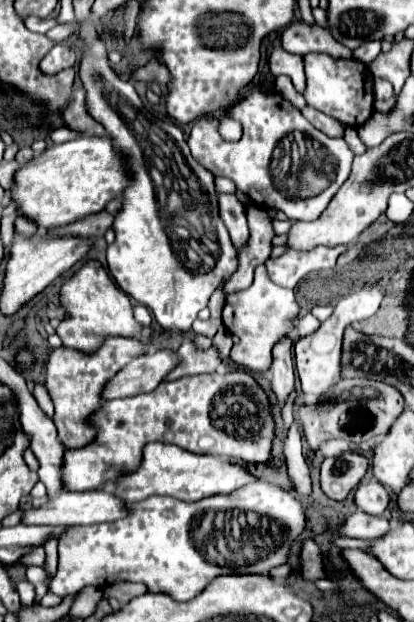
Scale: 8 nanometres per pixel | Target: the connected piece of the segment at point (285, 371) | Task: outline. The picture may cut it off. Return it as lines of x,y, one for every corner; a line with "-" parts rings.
288,336
281,339
273,348
272,391
280,403
286,401
288,393
294,389
294,360
292,349
295,339

